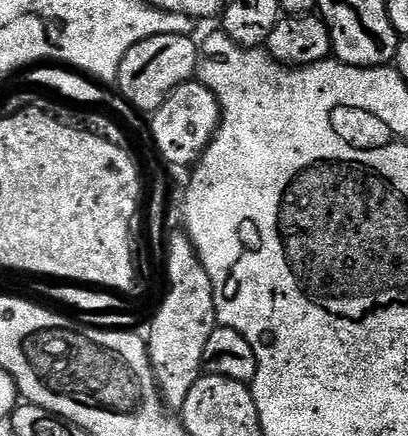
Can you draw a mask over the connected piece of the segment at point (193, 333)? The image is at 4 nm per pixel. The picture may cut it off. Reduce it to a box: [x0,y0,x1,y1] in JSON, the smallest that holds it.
[147,238,219,412]

